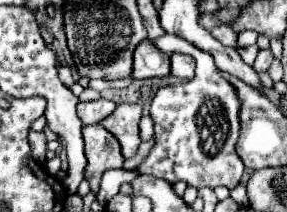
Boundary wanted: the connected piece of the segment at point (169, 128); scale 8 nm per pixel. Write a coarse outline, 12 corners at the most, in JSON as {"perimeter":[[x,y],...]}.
{"perimeter":[[214,58],[158,90],[156,146],[138,170],[190,186],[234,188],[244,164],[240,98]]}

